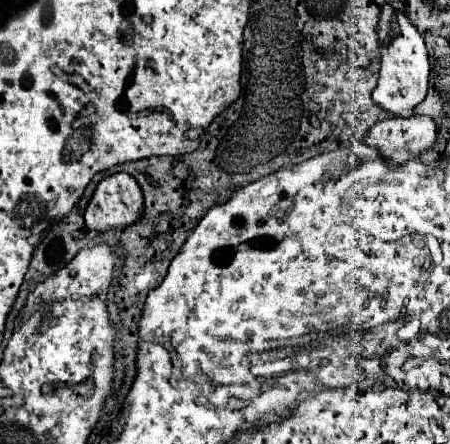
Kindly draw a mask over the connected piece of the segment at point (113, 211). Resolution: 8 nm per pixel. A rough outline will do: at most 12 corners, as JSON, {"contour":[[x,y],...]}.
{"contour":[[119,172],[99,182],[89,232],[127,228],[143,216],[143,194]]}

